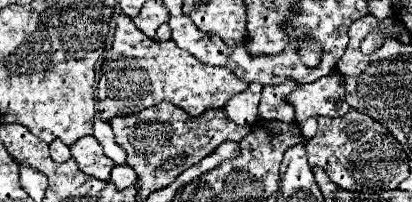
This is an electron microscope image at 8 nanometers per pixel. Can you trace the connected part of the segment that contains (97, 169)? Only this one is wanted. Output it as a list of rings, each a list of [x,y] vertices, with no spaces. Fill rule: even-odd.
[[[94,135],[80,137],[76,143],[70,145],[70,151],[72,151],[72,157],[76,159],[78,167],[86,175],[108,181],[114,163],[104,155],[104,149]]]

